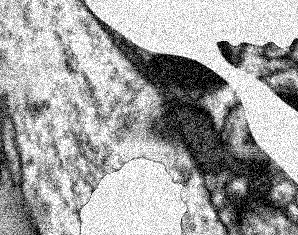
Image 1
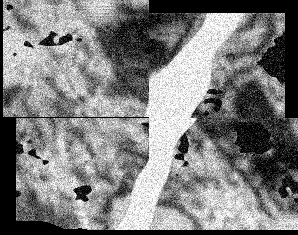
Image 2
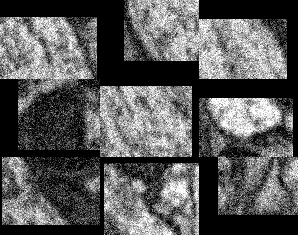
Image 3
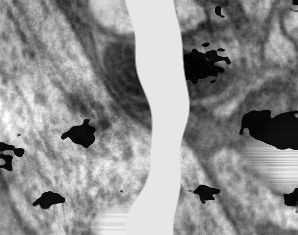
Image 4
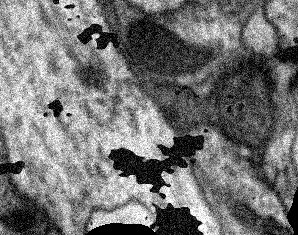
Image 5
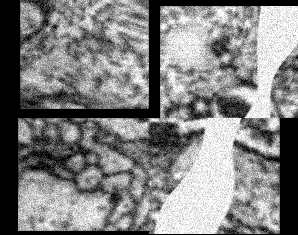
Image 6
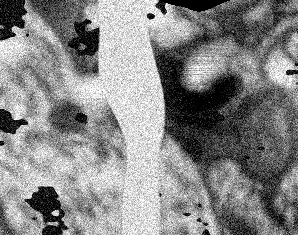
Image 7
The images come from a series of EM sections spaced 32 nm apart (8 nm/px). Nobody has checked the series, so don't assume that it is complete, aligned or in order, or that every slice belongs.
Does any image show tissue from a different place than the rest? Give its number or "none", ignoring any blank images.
6

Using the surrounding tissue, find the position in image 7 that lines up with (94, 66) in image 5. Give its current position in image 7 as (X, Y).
(69, 108)

